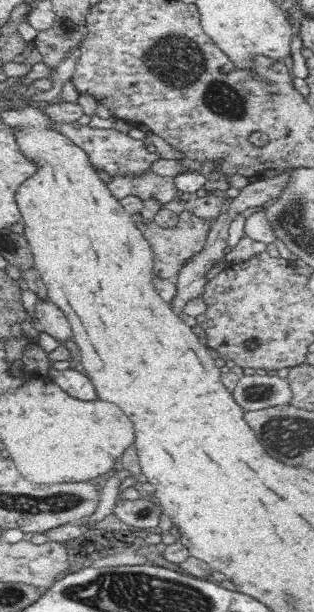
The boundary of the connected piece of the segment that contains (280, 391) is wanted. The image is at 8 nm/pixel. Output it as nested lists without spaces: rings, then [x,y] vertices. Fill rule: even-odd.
[[[241,375],[232,393],[245,411],[289,404],[291,401],[288,382],[278,376]]]

